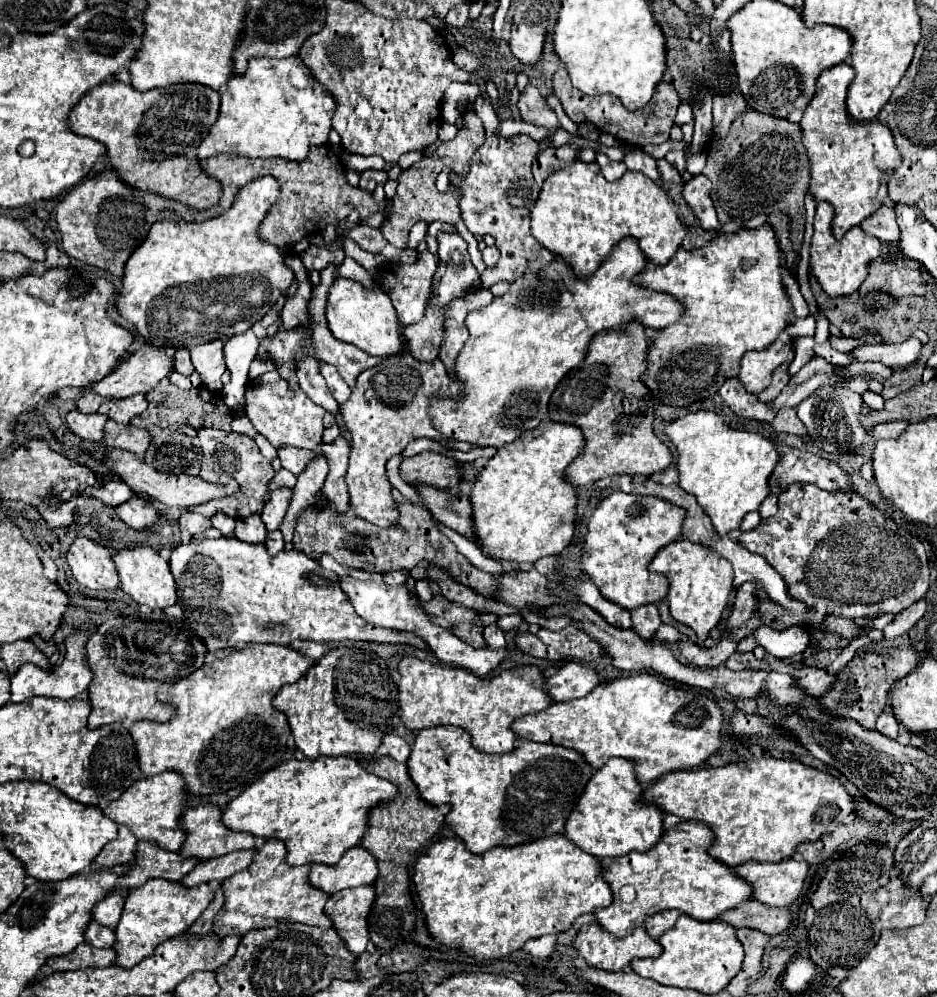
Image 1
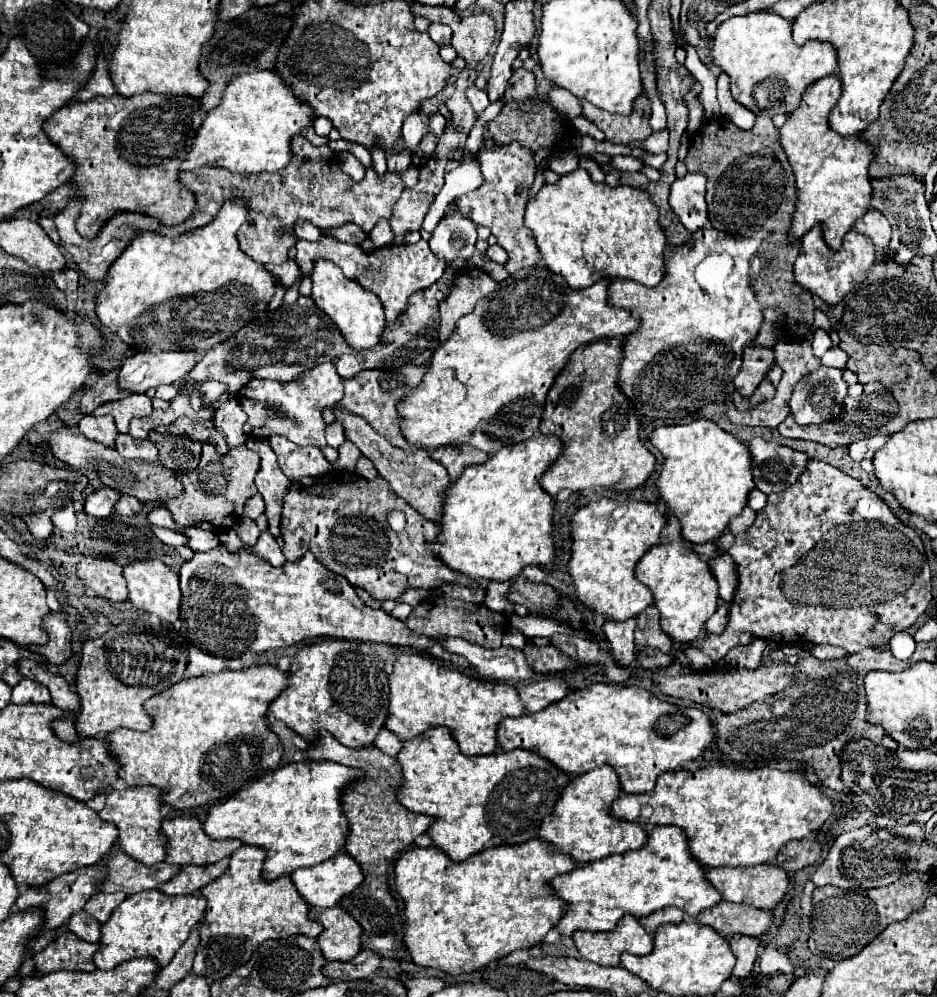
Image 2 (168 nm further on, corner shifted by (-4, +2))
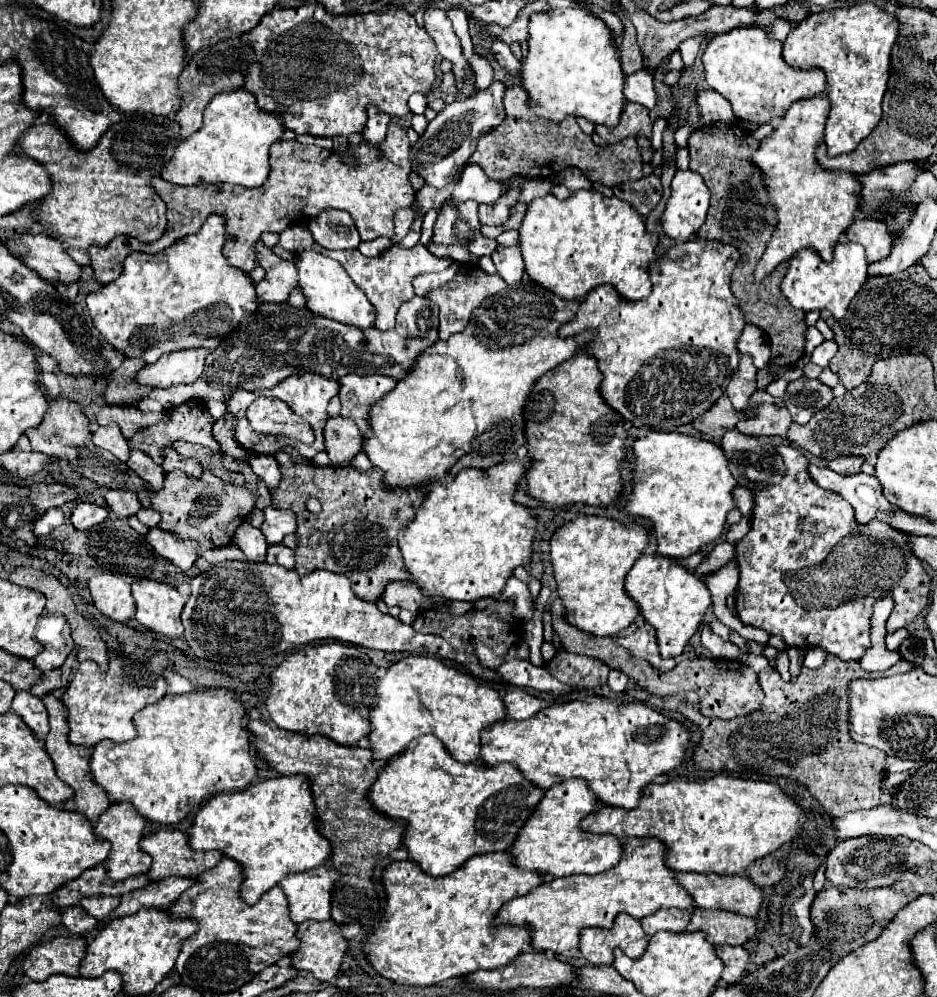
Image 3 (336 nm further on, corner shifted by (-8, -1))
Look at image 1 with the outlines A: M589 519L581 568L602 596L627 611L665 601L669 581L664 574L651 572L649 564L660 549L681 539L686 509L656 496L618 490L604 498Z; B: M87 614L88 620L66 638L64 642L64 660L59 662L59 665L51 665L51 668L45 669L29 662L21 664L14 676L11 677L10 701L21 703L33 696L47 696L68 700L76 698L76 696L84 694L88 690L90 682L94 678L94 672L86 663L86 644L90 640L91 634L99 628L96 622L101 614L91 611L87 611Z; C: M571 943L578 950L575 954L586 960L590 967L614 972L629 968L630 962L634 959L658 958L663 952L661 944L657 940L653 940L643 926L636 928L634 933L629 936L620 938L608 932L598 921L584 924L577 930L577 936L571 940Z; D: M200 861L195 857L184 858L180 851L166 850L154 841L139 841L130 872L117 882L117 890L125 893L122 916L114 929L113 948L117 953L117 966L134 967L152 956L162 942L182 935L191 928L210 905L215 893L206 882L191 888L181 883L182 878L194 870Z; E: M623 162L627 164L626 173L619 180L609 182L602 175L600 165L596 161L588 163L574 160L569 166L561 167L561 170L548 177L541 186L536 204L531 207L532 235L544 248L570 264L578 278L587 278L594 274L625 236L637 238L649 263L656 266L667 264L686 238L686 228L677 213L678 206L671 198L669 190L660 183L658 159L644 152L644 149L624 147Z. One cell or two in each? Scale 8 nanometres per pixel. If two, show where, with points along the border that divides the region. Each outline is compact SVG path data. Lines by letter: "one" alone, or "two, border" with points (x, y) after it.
A: one
B: one
C: one
D: two, border (180, 881), (154, 877), (141, 885), (130, 888), (125, 893)
E: two, border (627, 169), (641, 171), (651, 179), (659, 182)

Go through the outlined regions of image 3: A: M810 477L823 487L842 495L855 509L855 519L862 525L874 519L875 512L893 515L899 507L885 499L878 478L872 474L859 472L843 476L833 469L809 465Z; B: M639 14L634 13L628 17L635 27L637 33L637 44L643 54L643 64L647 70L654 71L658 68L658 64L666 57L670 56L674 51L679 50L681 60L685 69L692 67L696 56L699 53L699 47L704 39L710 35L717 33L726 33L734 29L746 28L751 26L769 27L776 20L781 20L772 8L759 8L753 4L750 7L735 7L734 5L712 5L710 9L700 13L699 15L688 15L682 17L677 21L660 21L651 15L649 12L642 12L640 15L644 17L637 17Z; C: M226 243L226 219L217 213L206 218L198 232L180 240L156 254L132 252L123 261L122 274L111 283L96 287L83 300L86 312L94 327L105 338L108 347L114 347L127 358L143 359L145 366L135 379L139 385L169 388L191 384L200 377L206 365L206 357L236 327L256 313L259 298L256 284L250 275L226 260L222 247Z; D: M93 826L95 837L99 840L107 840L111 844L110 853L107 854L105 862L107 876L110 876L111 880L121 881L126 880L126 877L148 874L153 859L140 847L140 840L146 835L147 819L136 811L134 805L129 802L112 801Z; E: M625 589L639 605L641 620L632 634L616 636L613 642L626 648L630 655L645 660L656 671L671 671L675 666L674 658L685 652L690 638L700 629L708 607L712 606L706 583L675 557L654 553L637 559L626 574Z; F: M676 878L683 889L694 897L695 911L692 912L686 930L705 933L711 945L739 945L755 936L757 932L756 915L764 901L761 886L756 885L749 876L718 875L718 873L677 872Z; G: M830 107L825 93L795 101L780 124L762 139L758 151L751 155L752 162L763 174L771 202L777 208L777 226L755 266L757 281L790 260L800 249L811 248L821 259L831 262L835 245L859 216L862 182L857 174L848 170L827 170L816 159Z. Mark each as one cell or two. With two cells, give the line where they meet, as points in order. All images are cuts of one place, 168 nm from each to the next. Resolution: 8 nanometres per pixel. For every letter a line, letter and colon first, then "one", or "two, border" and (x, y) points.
A: one
B: two, border (703, 39), (698, 35), (686, 38), (678, 46), (679, 49)
C: two, border (210, 350), (205, 347), (173, 350), (165, 352), (153, 362), (145, 364)
D: one
E: two, border (641, 620), (654, 630), (659, 654), (662, 657), (673, 658)
F: two, border (695, 908), (725, 909), (754, 918)
G: one

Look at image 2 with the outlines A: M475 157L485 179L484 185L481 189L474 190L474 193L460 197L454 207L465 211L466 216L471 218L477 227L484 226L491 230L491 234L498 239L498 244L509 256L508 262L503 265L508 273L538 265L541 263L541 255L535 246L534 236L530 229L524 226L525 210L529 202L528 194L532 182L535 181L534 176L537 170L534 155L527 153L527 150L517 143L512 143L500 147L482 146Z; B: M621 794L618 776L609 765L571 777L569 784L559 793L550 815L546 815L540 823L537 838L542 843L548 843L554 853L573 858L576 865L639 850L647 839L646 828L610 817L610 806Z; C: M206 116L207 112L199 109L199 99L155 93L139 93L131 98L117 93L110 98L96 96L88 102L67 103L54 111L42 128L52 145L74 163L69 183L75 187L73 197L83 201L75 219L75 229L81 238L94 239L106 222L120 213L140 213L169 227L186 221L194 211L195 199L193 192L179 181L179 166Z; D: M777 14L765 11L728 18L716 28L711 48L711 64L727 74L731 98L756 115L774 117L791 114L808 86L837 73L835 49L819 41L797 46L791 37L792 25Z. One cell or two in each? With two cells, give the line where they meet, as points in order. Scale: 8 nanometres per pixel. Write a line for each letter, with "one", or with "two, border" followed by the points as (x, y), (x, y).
A: one
B: one
C: one
D: one

